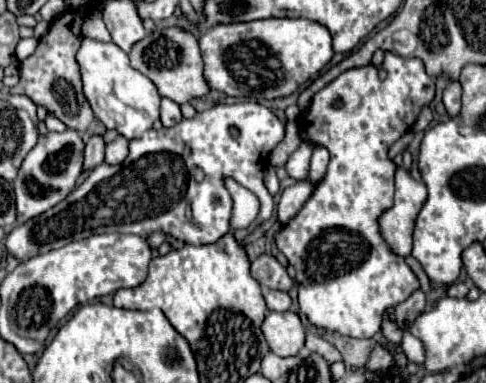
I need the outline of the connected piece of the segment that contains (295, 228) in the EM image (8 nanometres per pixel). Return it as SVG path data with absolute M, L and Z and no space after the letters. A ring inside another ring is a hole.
M385 52L383 64L379 68L375 64L367 64L343 72L339 78L319 90L313 96L309 110L299 116L303 140L325 146L331 154L331 162L305 206L275 232L275 244L297 272L299 308L313 326L353 338L375 336L381 330L385 310L397 306L415 290L419 290L419 280L407 266L405 258L391 252L389 244L383 240L379 230L379 216L385 212L385 208L393 206L393 176L397 164L387 154L389 146L415 124L421 108L427 106L433 98L435 82L425 72L425 66L419 58L401 58L393 52ZM379 70L387 72L385 80L379 80ZM335 98L341 98L345 106L335 110L331 106Z

